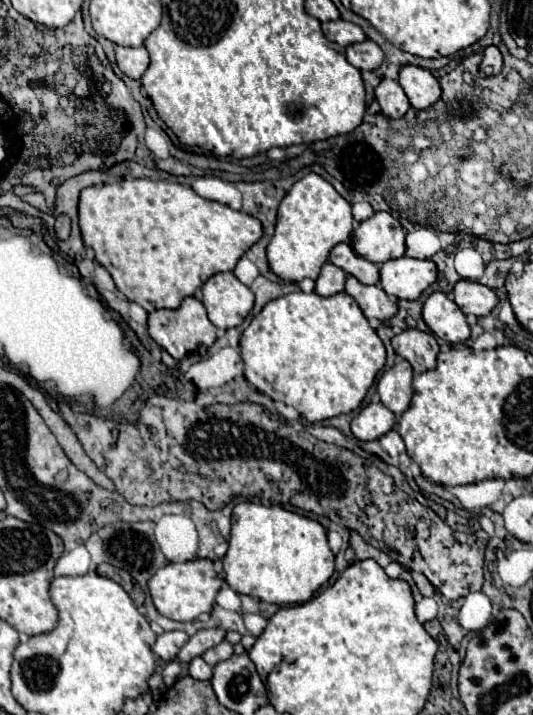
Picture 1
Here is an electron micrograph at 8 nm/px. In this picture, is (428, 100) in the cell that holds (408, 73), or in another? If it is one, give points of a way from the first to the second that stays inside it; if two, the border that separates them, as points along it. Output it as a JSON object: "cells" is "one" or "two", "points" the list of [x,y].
{"cells":"one","points":[[412,87],[428,97]]}

